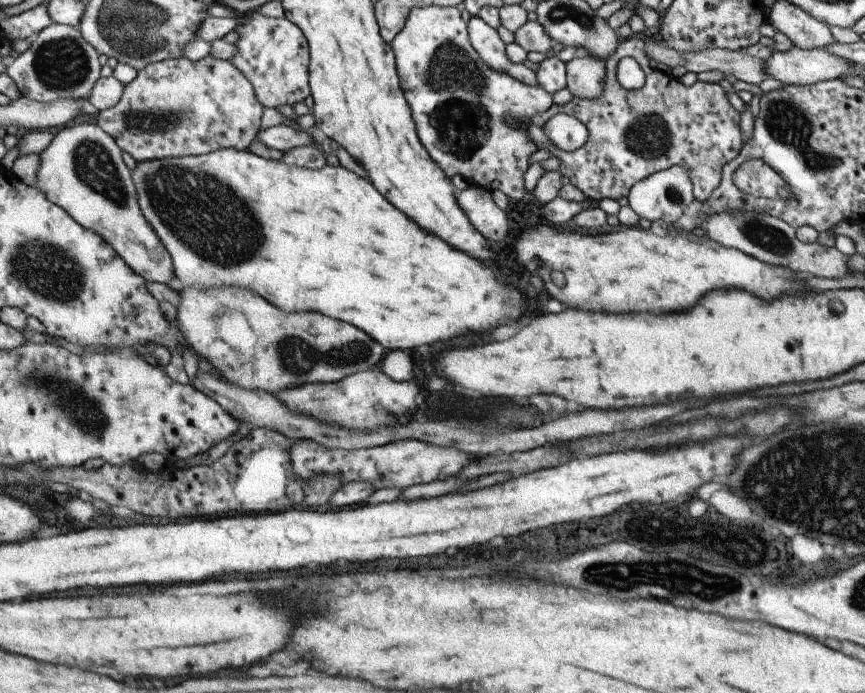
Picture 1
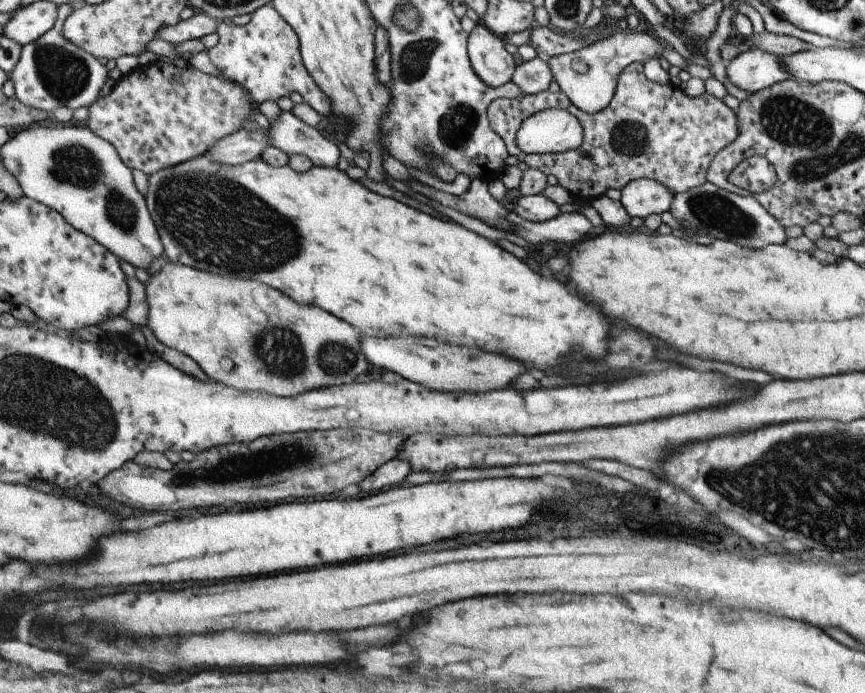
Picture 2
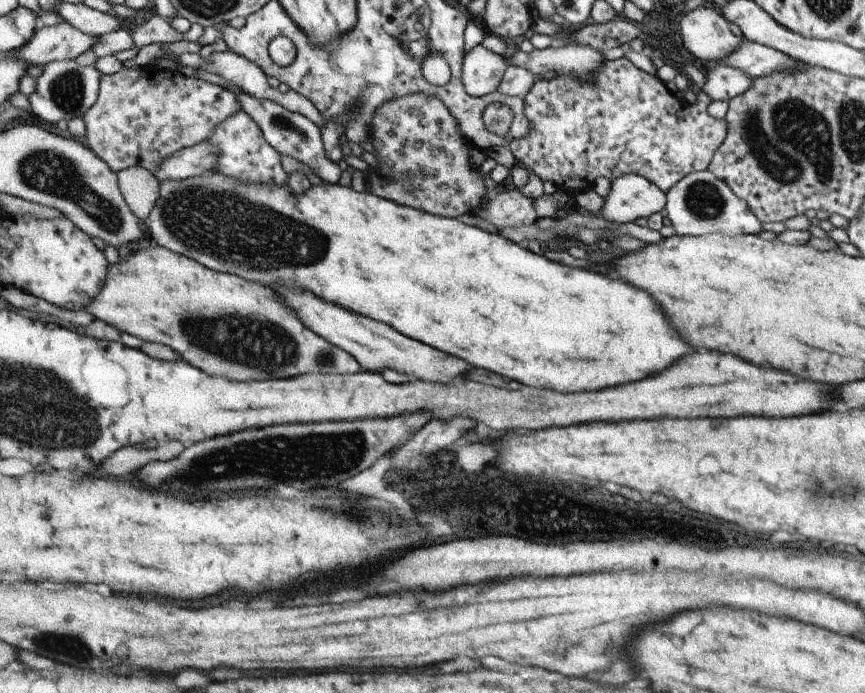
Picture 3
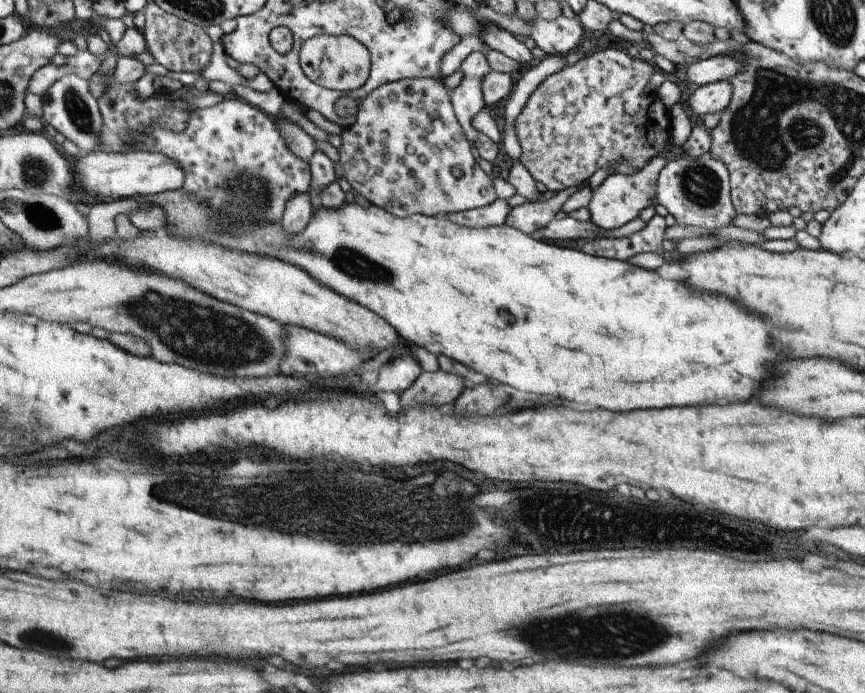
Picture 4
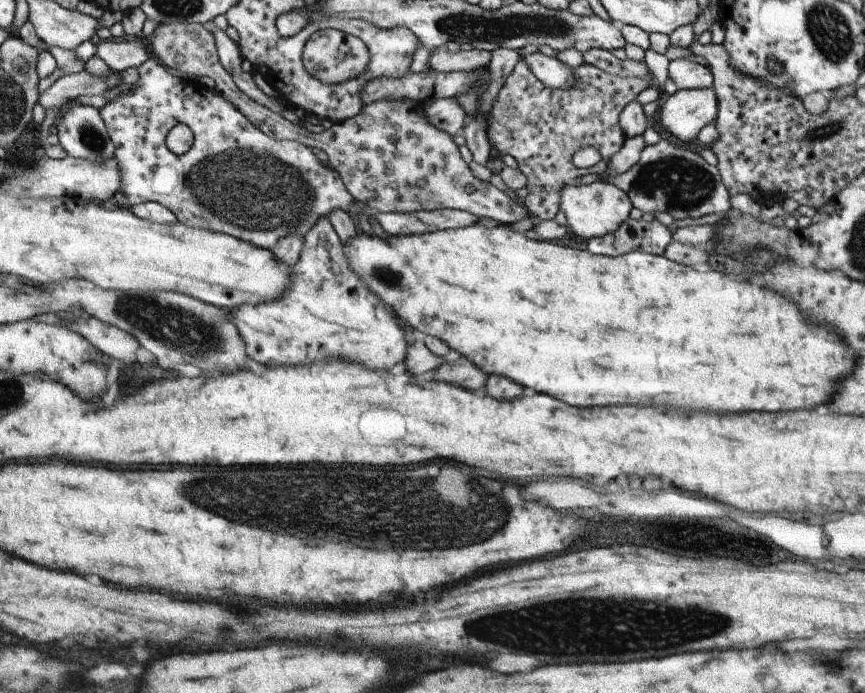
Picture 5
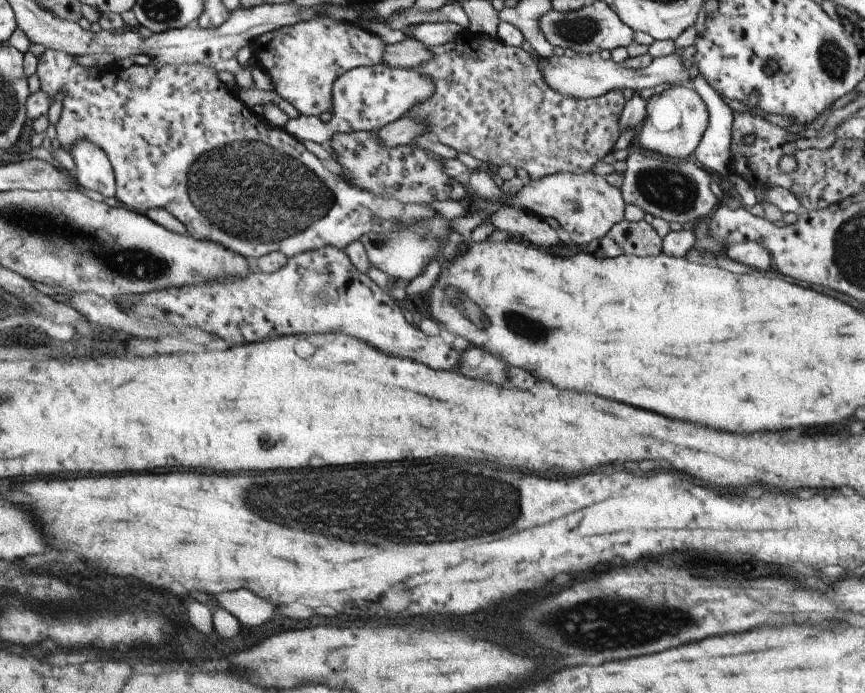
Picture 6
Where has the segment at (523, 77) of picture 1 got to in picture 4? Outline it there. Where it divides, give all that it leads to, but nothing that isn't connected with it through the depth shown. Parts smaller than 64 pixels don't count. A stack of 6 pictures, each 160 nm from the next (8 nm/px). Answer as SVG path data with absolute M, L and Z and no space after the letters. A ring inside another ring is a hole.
M472 51L463 58L458 71L461 78L457 88L450 92L450 103L466 139L473 143L478 132L471 127L469 121L485 106L481 83L490 68L482 53Z

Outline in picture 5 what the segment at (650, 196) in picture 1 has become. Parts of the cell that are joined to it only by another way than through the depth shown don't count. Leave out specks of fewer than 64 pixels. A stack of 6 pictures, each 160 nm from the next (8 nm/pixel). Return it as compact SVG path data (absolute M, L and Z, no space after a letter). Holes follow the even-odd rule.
M595 181L586 185L565 185L559 194L560 210L566 218L566 225L573 236L585 238L601 236L613 232L621 223L629 218L633 208L625 191L619 190L613 183Z

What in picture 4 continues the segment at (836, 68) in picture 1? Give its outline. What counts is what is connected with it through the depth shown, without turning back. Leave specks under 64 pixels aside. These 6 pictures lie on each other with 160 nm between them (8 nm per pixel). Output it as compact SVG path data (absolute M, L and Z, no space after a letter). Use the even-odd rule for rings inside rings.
M713 81L698 86L687 98L684 108L692 110L695 116L702 118L707 113L721 112L729 102L732 86L729 81Z

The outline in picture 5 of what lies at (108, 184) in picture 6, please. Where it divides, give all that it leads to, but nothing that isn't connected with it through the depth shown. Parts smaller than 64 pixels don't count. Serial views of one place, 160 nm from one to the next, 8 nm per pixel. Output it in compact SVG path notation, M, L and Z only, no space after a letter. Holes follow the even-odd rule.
M76 97L67 99L62 104L57 120L57 138L67 156L92 161L106 161L114 154L114 146L101 120L98 108L75 104Z

